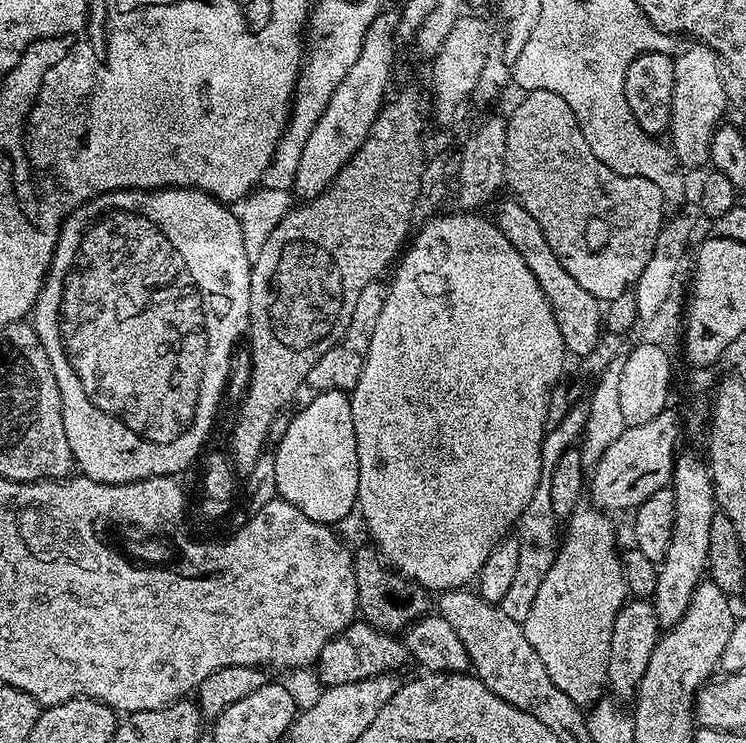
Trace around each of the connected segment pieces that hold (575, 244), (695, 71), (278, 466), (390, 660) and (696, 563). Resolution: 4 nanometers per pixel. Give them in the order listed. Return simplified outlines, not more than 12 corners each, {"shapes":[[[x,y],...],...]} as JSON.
{"shapes":[[[534,90],[507,117],[511,195],[596,300],[636,285],[666,219],[574,110]],[[716,49],[674,56],[667,135],[681,169],[709,163],[728,92]],[[316,392],[274,447],[276,494],[336,526],[357,507],[348,392]],[[353,622],[317,658],[324,686],[399,673],[403,639]],[[692,452],[672,467],[670,550],[651,596],[661,629],[686,614],[705,579],[712,471]]]}

